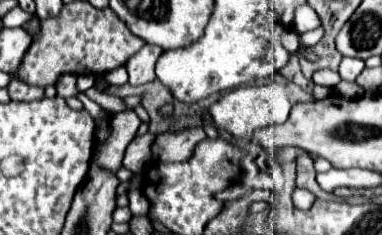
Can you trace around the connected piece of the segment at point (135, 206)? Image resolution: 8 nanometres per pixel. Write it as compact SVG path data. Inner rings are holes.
M138 187L136 191L130 191L128 193L128 197L130 197L130 211L132 211L132 215L148 215L148 209L150 209L150 203L148 203L148 199L144 197L144 193L142 193L142 189Z

